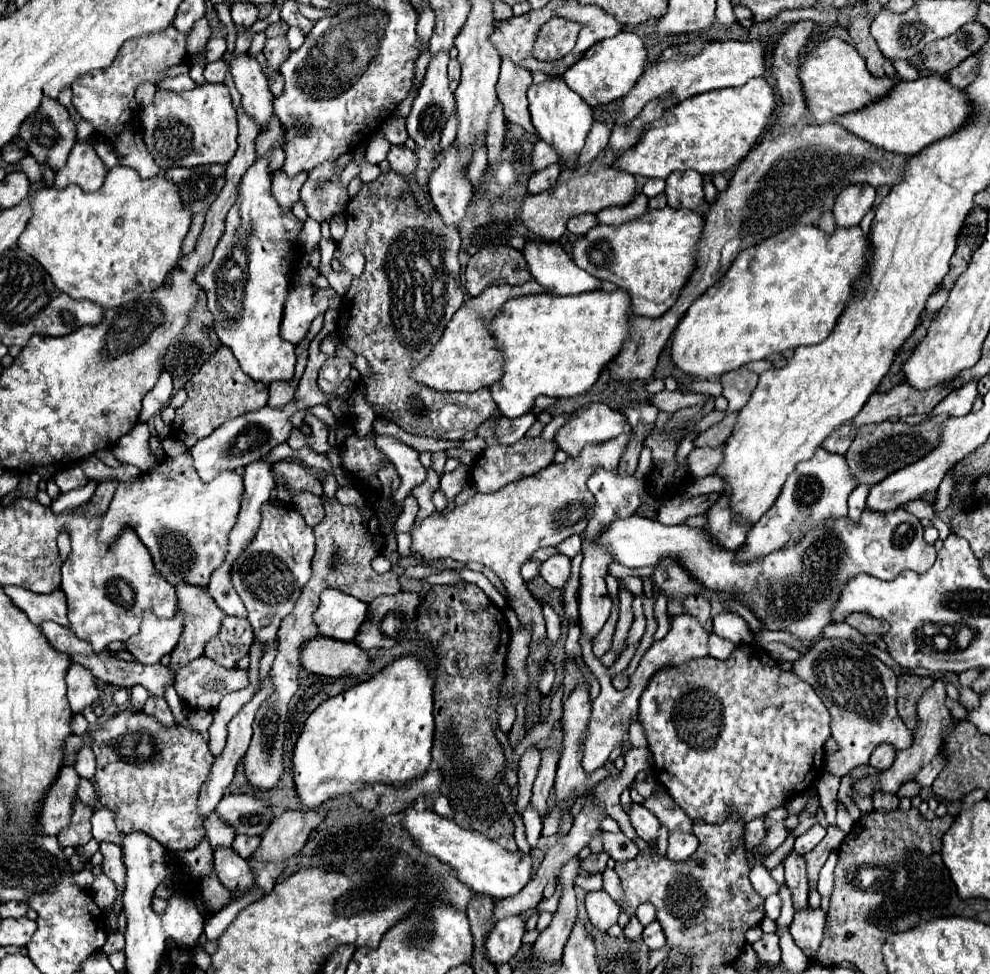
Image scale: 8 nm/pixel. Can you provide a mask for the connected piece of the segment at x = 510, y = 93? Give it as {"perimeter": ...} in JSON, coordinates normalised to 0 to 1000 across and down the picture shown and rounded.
{"perimeter":[[[513,61],[507,63],[501,93],[503,93],[503,102],[509,108],[509,120],[511,120],[511,124],[521,126],[529,134],[541,139],[541,132],[535,124],[533,104],[531,104],[531,93],[535,89],[535,85],[537,85],[537,77],[531,71],[517,67],[517,63],[513,63]]]}

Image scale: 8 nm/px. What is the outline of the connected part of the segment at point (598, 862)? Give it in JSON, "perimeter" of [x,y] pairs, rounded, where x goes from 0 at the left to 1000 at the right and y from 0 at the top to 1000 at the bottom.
{"perimeter":[[[608,874],[608,876],[596,876],[590,884],[586,884],[586,890],[588,890],[592,896],[596,896],[596,898],[600,898],[600,896],[610,896],[614,880],[616,880],[616,878],[614,878],[612,874]]]}

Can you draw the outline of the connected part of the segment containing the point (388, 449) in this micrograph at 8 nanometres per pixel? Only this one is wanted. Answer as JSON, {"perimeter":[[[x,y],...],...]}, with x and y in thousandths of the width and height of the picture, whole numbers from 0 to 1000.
{"perimeter":[[[386,447],[380,449],[380,459],[384,463],[388,463],[388,467],[396,473],[396,477],[400,479],[400,484],[404,488],[404,500],[396,512],[398,512],[398,516],[406,516],[410,512],[410,508],[418,500],[426,498],[432,490],[428,477],[422,471],[422,463],[408,457],[406,453],[400,453],[396,449],[386,449]]]}

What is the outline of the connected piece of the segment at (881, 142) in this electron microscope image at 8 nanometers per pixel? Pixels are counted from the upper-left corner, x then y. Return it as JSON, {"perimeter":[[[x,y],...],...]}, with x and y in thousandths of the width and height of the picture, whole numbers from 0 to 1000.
{"perimeter":[[[935,77],[925,83],[905,85],[893,100],[881,104],[879,108],[855,116],[842,122],[844,128],[857,132],[857,137],[873,143],[875,147],[889,151],[905,159],[925,159],[939,147],[964,137],[980,120],[980,108],[972,93],[962,91],[954,79]]]}

